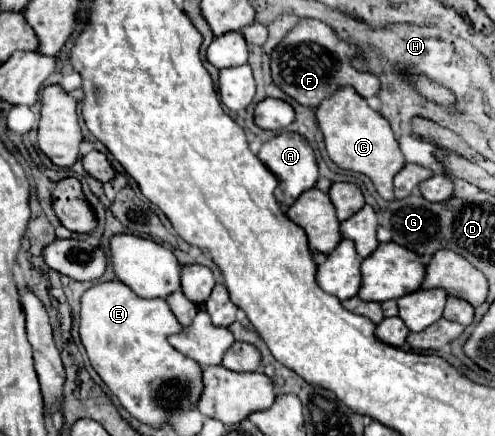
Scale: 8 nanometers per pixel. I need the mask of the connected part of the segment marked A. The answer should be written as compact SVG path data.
M282 132L282 134L276 134L272 140L264 142L260 152L258 152L258 158L278 178L280 184L276 188L276 200L284 206L294 204L296 198L302 192L314 188L314 184L318 180L318 164L316 164L316 158L314 158L314 150L308 144L308 140L300 134L296 134L296 132Z

